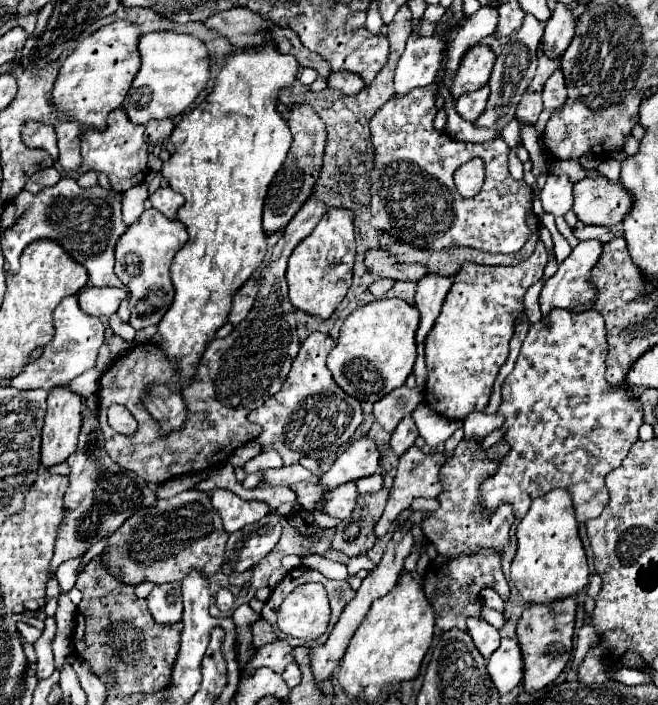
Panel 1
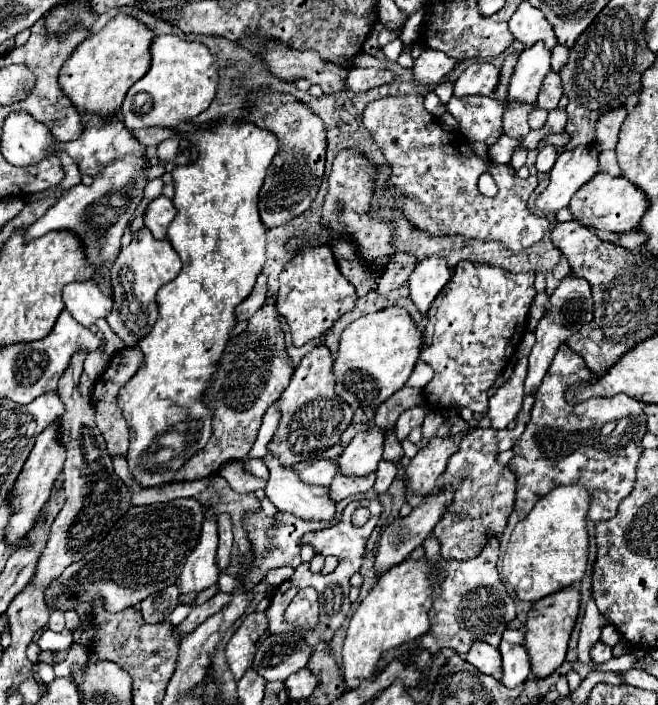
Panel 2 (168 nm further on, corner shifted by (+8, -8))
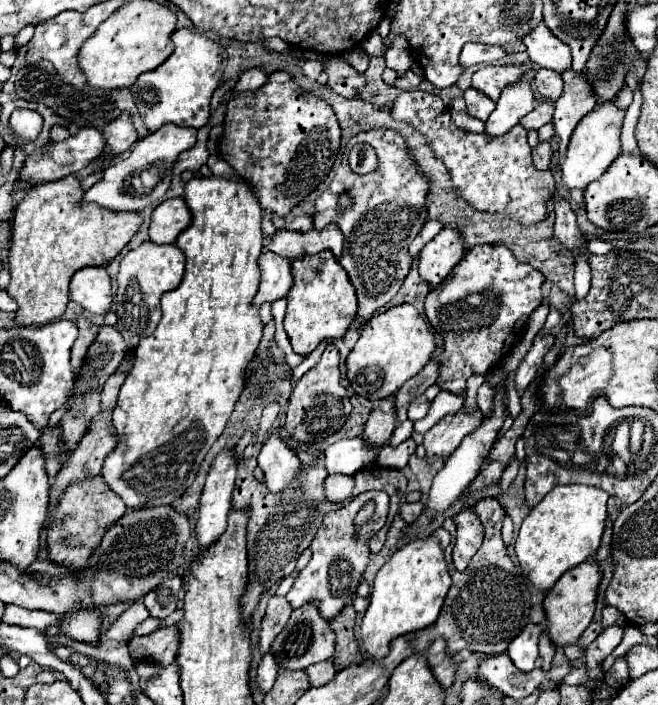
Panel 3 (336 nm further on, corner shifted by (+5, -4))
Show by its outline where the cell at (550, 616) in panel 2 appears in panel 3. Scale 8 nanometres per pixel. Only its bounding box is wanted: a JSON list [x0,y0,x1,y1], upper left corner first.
[544,559,602,647]

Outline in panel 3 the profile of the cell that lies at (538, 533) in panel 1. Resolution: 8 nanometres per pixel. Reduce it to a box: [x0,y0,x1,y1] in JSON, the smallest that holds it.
[514,485,608,589]

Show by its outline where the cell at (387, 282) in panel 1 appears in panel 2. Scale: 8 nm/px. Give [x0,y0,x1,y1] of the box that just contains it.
[375,253,417,295]

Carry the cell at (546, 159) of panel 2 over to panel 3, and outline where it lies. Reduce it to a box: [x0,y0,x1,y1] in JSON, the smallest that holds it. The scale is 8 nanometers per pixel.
[554,70,598,155]

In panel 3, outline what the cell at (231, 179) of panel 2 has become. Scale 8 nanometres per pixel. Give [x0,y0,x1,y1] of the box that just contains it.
[102,177,264,509]

